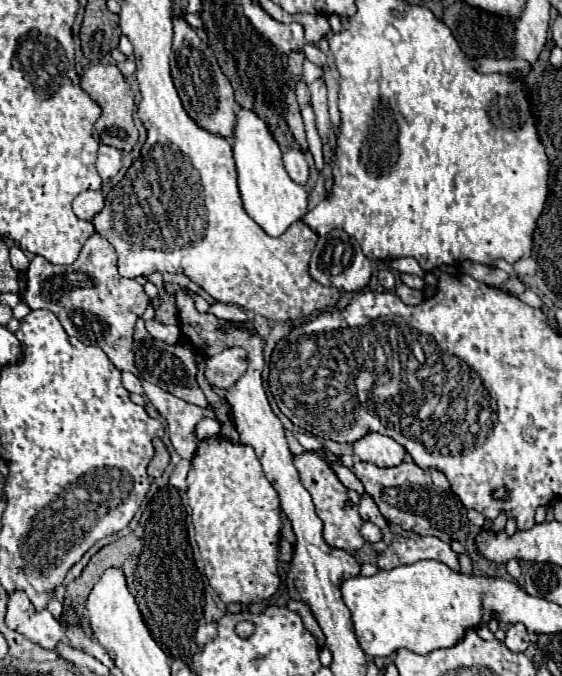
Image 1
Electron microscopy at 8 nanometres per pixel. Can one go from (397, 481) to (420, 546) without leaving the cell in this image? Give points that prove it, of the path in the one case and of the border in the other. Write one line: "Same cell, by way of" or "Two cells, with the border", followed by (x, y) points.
Two cells, with the border (365, 492), (368, 492), (374, 498), (380, 513), (392, 523), (400, 525), (406, 531), (438, 537), (438, 539), (451, 544)

